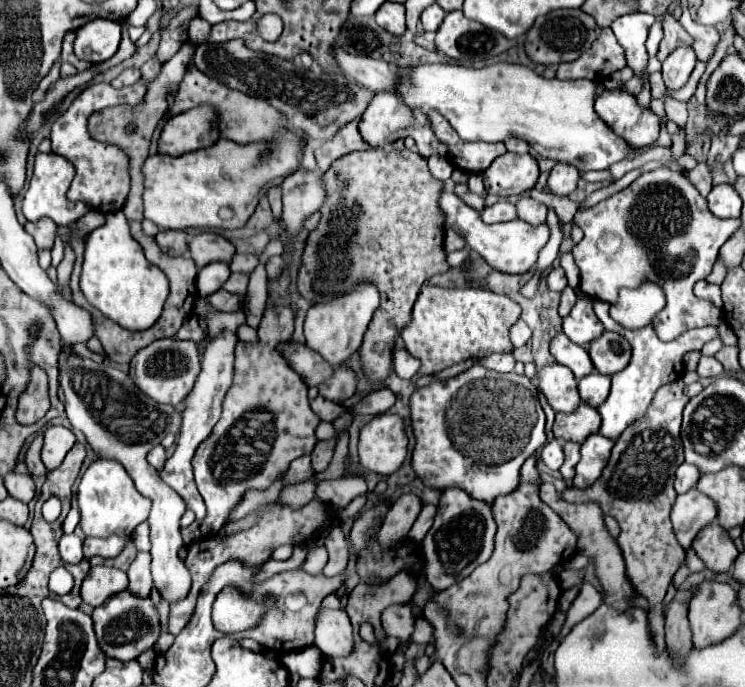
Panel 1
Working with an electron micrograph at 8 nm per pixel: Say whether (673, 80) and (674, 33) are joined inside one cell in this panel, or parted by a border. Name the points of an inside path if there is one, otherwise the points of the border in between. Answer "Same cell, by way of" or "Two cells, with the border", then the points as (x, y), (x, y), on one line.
Two cells, with the border (662, 62), (665, 61), (665, 59), (677, 47), (686, 44), (692, 44)

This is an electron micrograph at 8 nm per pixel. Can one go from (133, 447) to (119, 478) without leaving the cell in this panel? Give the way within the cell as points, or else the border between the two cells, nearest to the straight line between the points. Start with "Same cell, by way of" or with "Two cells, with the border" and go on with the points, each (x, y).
Two cells, with the border (98, 458), (120, 461), (121, 465), (125, 467), (127, 473), (131, 476), (131, 479), (133, 479), (137, 491), (147, 499), (150, 499), (151, 503)

